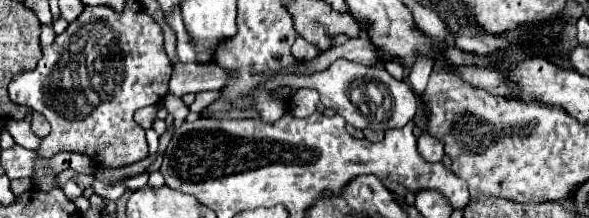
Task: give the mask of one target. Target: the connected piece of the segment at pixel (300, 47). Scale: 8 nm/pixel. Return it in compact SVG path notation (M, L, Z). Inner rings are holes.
M299 36L294 42L291 48L292 55L297 59L297 61L310 61L314 59L318 54L319 50L313 44L304 40Z

